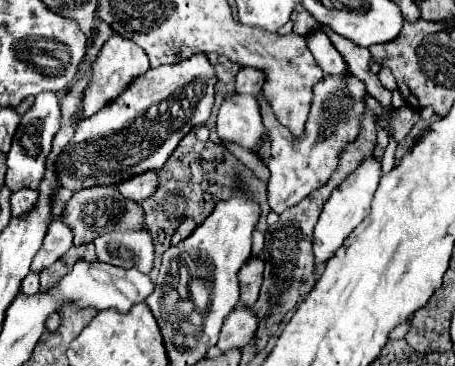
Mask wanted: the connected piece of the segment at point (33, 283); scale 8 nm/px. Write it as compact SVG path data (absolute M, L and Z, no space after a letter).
M29 272L29 274L25 276L23 284L21 284L21 290L23 290L25 294L35 294L35 292L37 292L37 288L39 288L39 274Z

